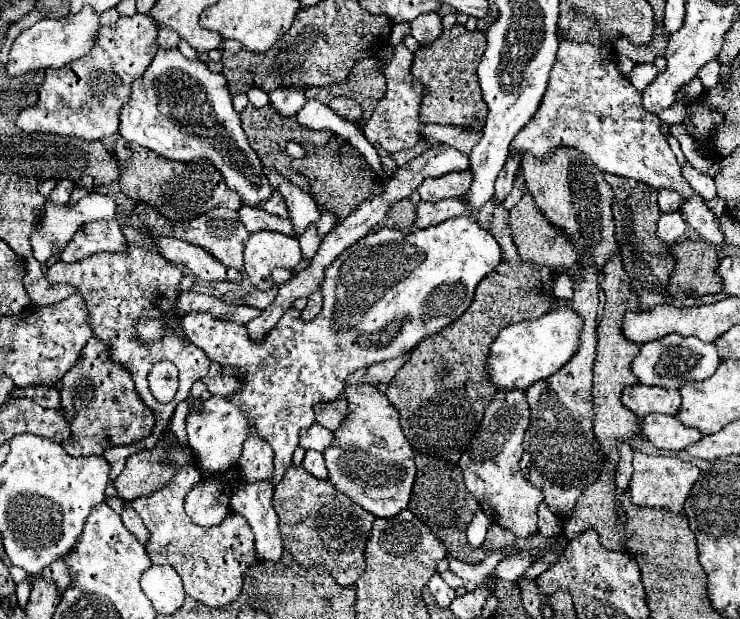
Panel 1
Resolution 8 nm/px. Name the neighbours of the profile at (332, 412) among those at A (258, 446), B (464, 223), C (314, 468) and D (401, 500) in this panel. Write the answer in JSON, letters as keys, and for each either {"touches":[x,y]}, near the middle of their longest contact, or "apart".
{"A":"apart","B":{"touches":[320,403]},"C":"apart","D":{"touches":[345,414]}}

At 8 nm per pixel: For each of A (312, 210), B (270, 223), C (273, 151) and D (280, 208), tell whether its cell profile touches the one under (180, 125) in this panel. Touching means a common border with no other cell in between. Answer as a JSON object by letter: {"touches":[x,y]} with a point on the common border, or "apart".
{"A":{"touches":[267,180]},"B":{"touches":[251,206]},"C":{"touches":[248,141]},"D":{"touches":[266,200]}}

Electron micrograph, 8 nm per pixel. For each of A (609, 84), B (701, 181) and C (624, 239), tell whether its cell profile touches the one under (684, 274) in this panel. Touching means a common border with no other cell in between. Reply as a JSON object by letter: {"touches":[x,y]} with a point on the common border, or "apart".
{"A":{"touches":[711,243]},"B":"apart","C":{"touches":[671,272]}}

